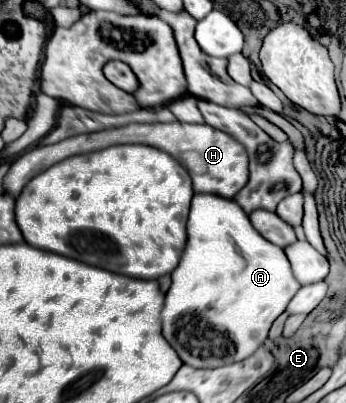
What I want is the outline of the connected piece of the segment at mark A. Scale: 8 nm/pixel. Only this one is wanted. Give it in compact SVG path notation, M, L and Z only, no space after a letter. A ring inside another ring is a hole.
M195 194L193 196L193 202L191 202L191 212L189 212L189 220L187 220L187 246L185 246L185 252L181 256L181 262L179 266L171 272L171 288L167 290L165 294L165 308L161 312L161 320L163 320L163 336L165 340L177 350L179 358L193 366L193 368L217 368L217 366L225 366L227 362L233 364L233 362L239 362L239 360L245 360L249 358L265 340L267 340L267 332L273 324L273 320L285 312L289 300L293 298L293 294L299 290L299 282L295 280L295 276L291 274L291 266L287 262L287 256L285 252L279 248L279 246L273 246L271 242L267 242L263 236L259 236L247 214L237 206L237 202L233 200L227 200L227 198L219 198L219 196L213 196L213 194Z

